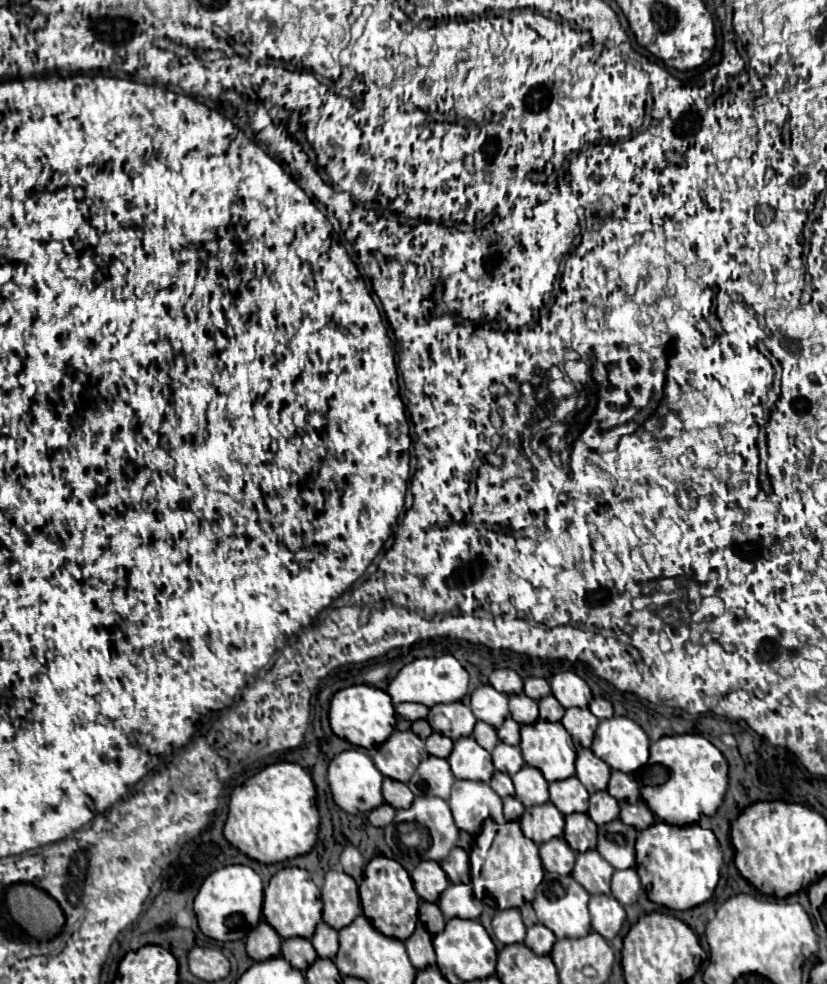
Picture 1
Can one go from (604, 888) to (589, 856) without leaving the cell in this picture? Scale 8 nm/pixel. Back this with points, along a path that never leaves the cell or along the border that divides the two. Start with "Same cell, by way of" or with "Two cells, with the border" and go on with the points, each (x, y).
Same cell, by way of (601, 885)

